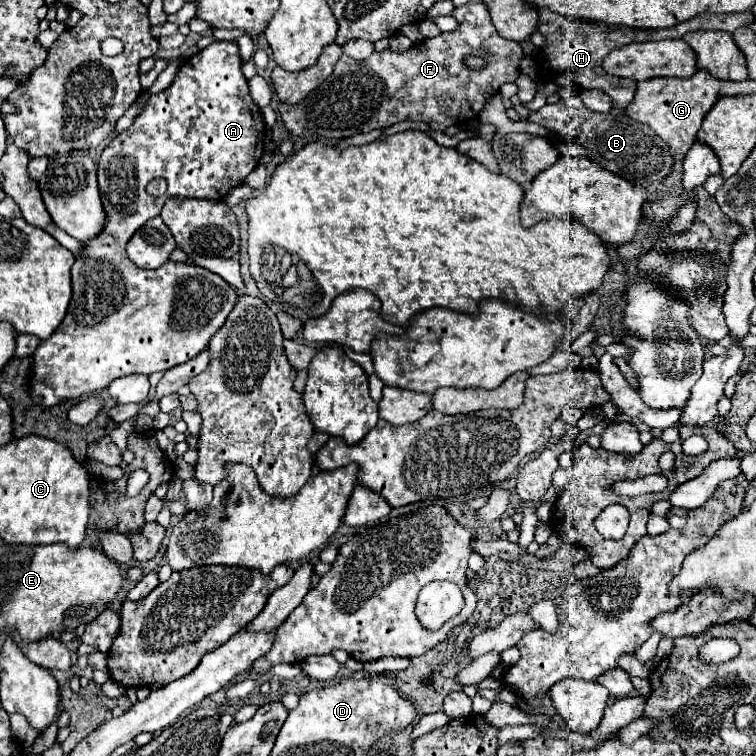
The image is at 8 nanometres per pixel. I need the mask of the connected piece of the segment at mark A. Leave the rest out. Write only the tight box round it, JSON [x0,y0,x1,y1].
[30,41,264,407]

